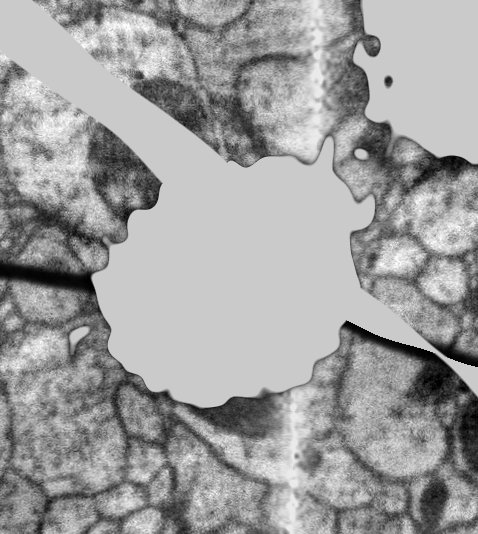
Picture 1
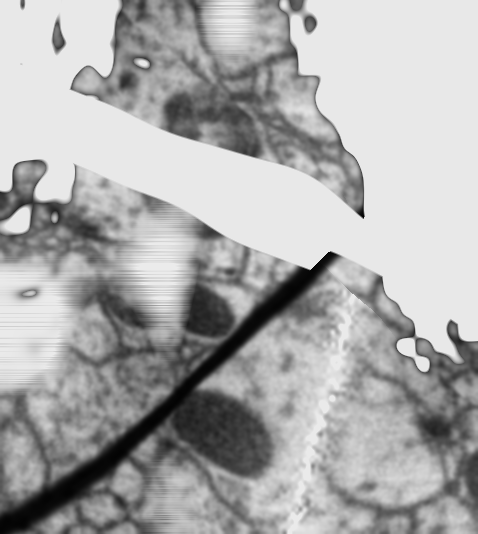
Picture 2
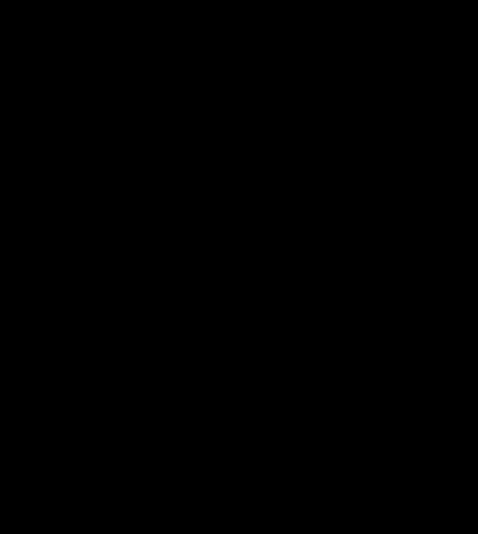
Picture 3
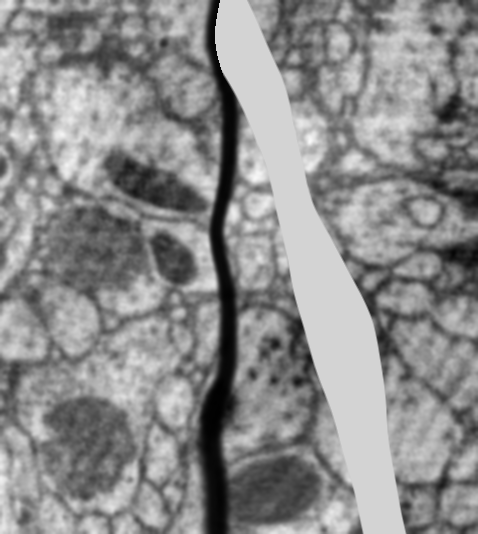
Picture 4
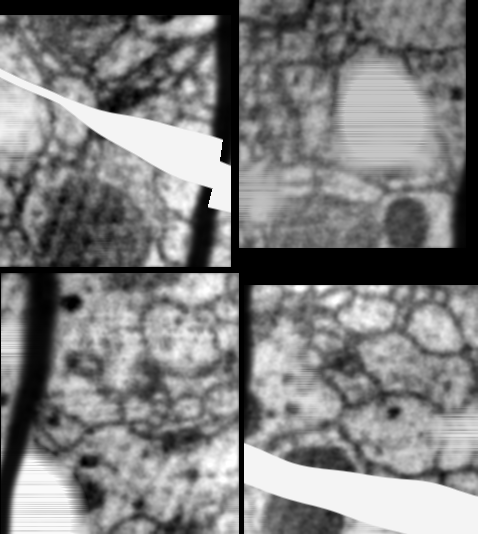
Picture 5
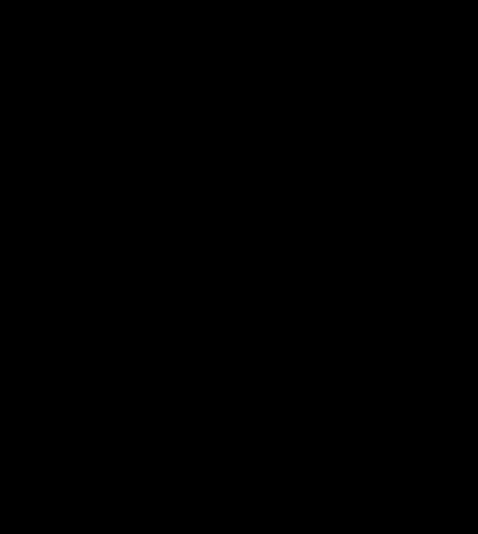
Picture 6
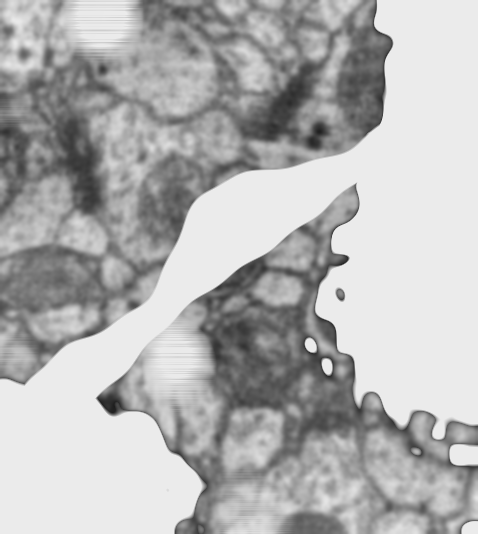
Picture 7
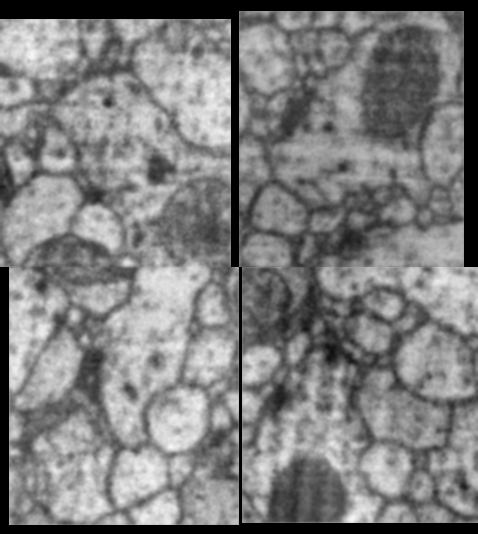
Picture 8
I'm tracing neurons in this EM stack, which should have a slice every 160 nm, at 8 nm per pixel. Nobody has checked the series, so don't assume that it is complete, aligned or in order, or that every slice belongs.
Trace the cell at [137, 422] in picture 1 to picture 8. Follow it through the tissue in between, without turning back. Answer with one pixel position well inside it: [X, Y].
[137, 474]

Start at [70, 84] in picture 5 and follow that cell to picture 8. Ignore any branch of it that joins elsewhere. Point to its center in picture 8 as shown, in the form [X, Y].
[61, 364]

